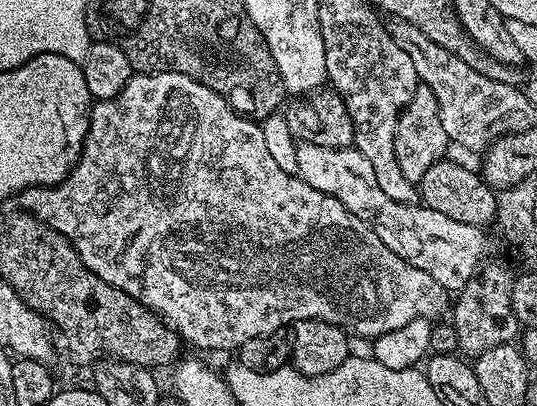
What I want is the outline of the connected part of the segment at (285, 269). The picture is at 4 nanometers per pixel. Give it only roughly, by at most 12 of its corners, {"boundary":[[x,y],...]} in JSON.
{"boundary":[[191,77],[20,210],[188,346],[389,323],[391,253]]}

